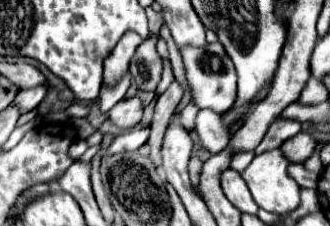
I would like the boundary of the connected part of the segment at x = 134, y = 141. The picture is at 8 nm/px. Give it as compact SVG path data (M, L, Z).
M150 127L141 129L134 128L124 135L118 135L108 148L106 155L110 156L119 152L136 151L140 149L147 142L150 131Z

